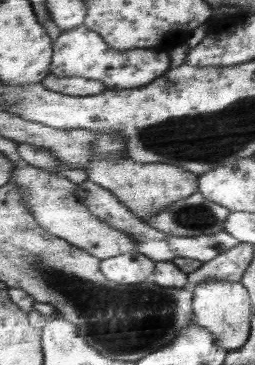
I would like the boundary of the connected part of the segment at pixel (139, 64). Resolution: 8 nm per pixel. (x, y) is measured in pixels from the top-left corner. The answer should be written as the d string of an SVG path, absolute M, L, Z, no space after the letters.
M85 24L78 29L65 30L55 42L55 56L51 66L51 74L60 78L83 76L96 78L105 82L110 89L128 89L146 86L158 80L165 72L172 68L175 55L169 54L168 49L134 49L118 50L112 48L106 39Z

